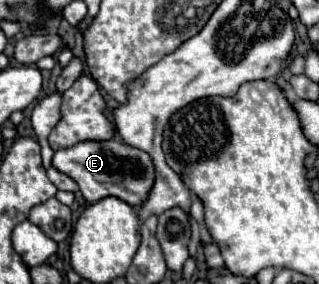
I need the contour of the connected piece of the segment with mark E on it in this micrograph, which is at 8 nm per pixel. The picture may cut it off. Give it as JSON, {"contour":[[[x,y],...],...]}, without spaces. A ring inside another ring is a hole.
{"contour":[[[119,137],[107,141],[81,141],[77,147],[59,149],[53,155],[53,167],[69,175],[81,189],[87,203],[97,203],[105,197],[119,197],[131,207],[143,205],[155,183],[155,165],[149,153],[123,143]]]}

